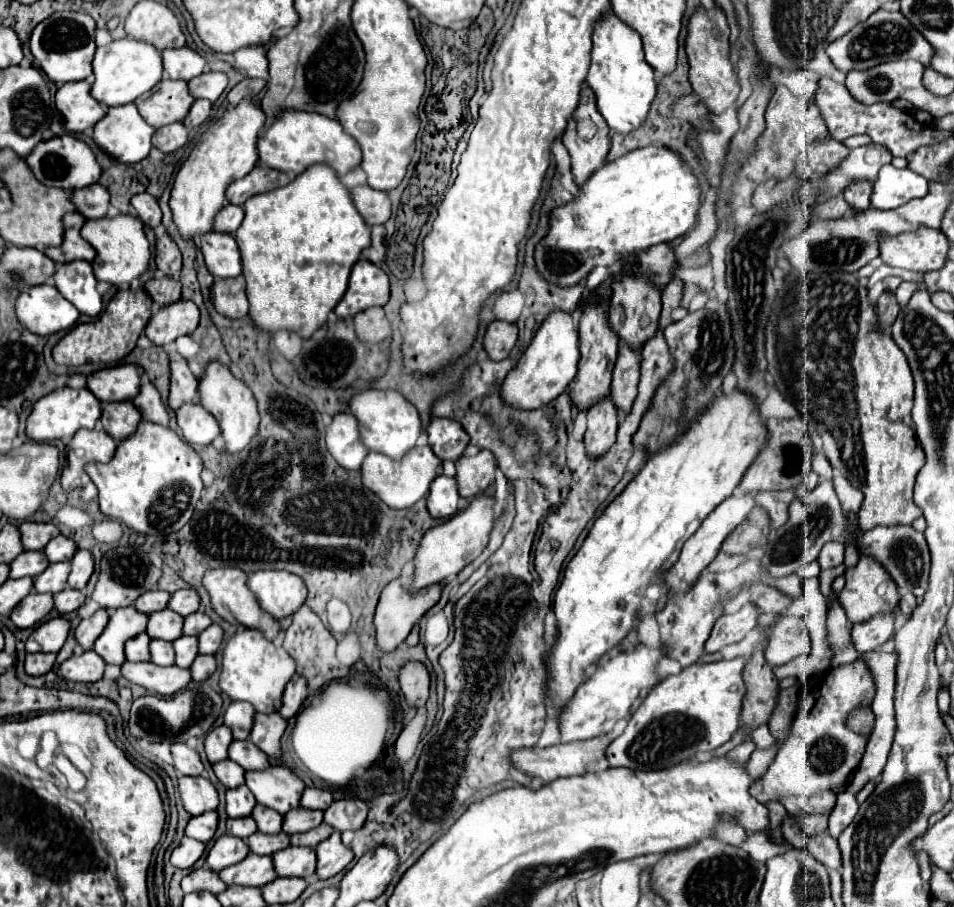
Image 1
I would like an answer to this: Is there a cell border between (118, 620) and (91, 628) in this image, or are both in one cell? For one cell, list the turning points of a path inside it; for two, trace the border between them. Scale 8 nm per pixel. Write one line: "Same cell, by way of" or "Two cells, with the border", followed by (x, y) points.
Two cells, with the border (93, 649), (95, 640), (99, 638), (101, 632), (103, 632), (103, 630), (105, 629), (105, 626), (107, 626), (107, 624), (109, 623), (108, 611)

